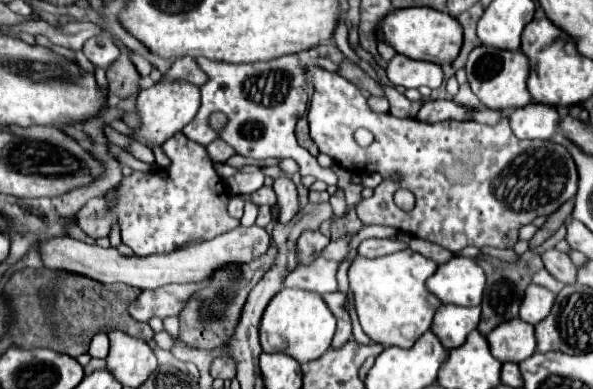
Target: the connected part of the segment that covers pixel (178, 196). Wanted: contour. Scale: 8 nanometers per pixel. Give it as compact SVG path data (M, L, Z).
M179 132L165 140L163 150L171 160L169 168L155 172L133 172L125 176L119 182L117 198L113 204L109 204L107 196L91 198L75 214L75 224L89 238L103 238L111 232L113 222L119 224L121 242L137 256L173 252L189 242L211 240L239 226L239 220L227 212L229 194L225 182L213 168L207 148L203 148L199 142L191 142L185 134Z

